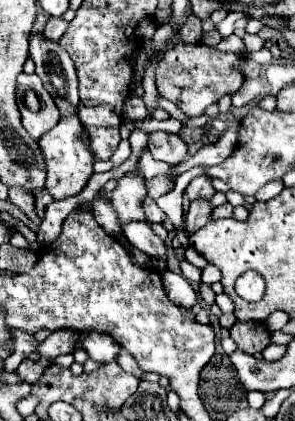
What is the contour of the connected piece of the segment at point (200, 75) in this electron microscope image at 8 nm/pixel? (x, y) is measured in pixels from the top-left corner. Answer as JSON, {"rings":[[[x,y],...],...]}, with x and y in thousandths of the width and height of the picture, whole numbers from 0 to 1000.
{"rings":[[[600,102],[586,116],[553,126],[553,140],[525,164],[525,202],[546,230],[607,249],[641,278],[675,278],[756,226],[790,226],[810,216],[824,173],[803,159],[824,140],[824,131],[756,126],[695,102]]]}

